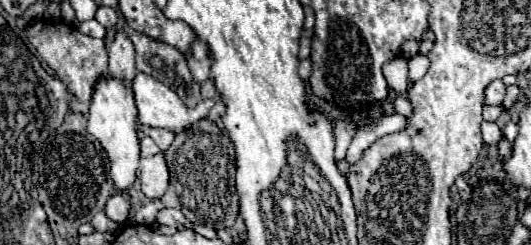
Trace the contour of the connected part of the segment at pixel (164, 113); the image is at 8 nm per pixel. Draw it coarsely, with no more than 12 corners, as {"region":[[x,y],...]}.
{"region":[[135,76],[139,124],[175,134],[191,128],[215,104],[195,108],[171,88]]}

